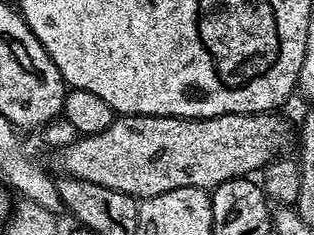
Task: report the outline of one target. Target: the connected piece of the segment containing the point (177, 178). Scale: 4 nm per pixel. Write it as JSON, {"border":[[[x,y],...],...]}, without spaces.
{"border":[[[274,112],[221,114],[215,118],[169,118],[155,114],[115,117],[104,132],[83,134],[57,151],[63,175],[92,180],[139,200],[176,188],[213,191],[221,182],[261,171],[290,142],[290,126]]]}

